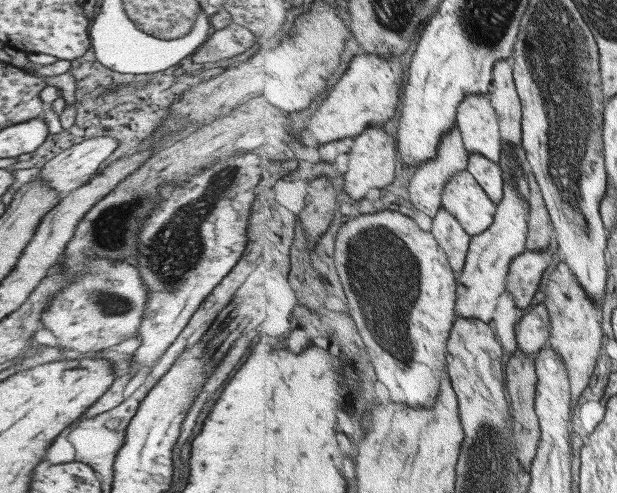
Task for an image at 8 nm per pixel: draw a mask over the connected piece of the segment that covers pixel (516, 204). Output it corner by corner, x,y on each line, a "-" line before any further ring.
524,147
518,152
503,154
501,158
503,178
506,180
506,190
503,200
497,206
495,222
480,235
472,236
465,268
457,278
457,315
462,318
474,318
490,323
495,317
502,296
508,291
507,282
511,263
519,255
527,252
529,221
531,221
531,205
529,194
520,191
520,184
515,182
518,171
524,170
528,179
529,161

